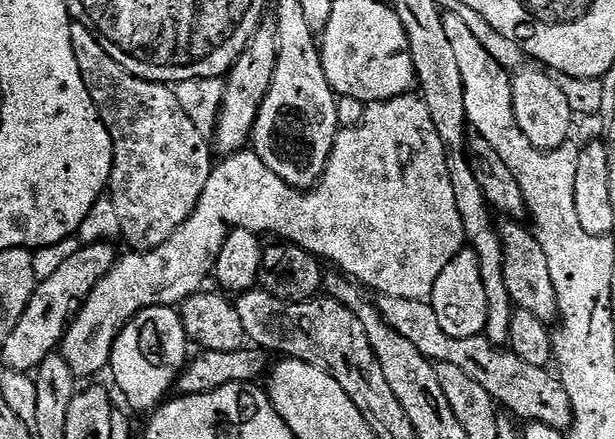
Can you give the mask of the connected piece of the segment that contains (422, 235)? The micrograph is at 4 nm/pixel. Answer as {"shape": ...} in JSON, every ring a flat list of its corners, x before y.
{"shape":[[409,93,407,95,399,95,393,99,387,99,384,103,370,103,365,106,357,125,345,127,337,131,334,149,328,158,324,175,315,187,301,189,286,185,286,181,282,181,276,173,270,173,270,169,266,169,266,165,262,165,260,158,251,149,238,151,234,155,221,158,213,166,212,172,210,173,210,181,206,181,206,187,202,189,202,195,196,208,190,213,190,217,184,224,175,233,169,235,165,243,153,247,151,251,128,253,132,255,121,254,107,273,94,285,94,289,90,294,84,298,84,302,80,304,78,310,73,314,68,325,68,330,64,332,64,338,61,339,58,348,59,354,63,355,66,365,70,365,72,372,78,377,84,377,84,375,98,374,103,367,105,370,111,364,112,350,116,344,116,339,122,333,125,325,139,311,142,309,150,309,151,307,176,307,183,303,185,299,189,299,191,295,201,290,207,284,204,282,210,279,210,276,213,274,216,266,216,258,224,244,224,236,229,229,246,229,261,237,272,235,268,237,275,237,277,240,285,243,293,243,302,249,306,249,321,260,327,261,329,259,334,266,341,267,345,271,341,272,349,280,363,285,369,292,371,292,370,290,376,291,375,294,377,296,389,295,390,297,406,297,407,299,427,300,434,289,434,281,438,281,438,273,442,273,442,269,446,269,446,265,450,265,452,258,460,251,465,250,466,247,464,222,458,213,458,205,454,197,454,185,450,185,450,169,446,161,444,142,442,141,442,137,438,137,438,129,434,129,434,121,430,121,430,109,424,104,423,98,419,94]]}

